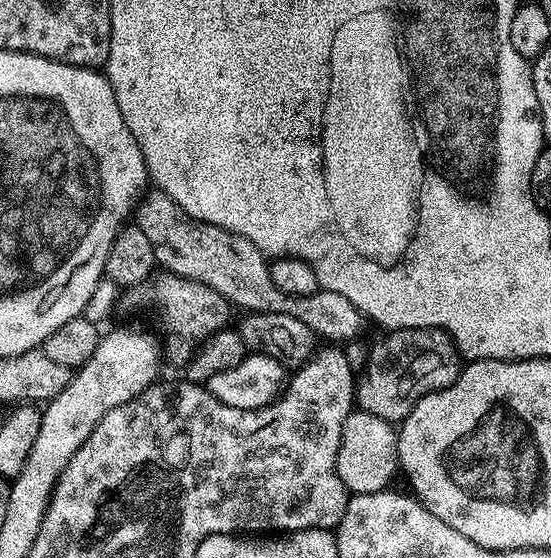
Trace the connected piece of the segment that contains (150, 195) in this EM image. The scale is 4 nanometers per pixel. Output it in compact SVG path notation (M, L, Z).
M158 191L144 192L134 206L133 221L134 224L141 227L141 232L149 238L149 243L153 243L153 255L156 262L166 272L176 273L179 277L191 278L213 287L227 301L238 308L240 305L247 313L293 315L293 319L301 319L301 323L305 323L305 327L309 327L309 331L313 331L316 338L323 340L324 337L327 340L324 342L327 343L346 343L354 341L360 336L359 332L363 329L365 318L361 311L357 311L357 307L353 307L353 303L349 303L349 299L345 299L345 295L337 295L337 291L328 289L319 289L309 295L292 295L281 291L273 283L268 258L257 247L253 247L253 243L249 243L249 239L225 231L213 223L193 219L184 209L177 207L177 203L173 203L173 199L169 199L169 195Z

